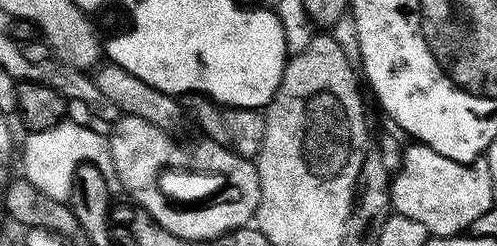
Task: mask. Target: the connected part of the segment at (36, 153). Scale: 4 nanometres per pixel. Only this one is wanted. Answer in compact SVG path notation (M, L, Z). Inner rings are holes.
M70 121L59 122L54 128L49 130L37 130L29 133L28 139L24 142L24 170L23 177L28 179L30 184L40 186L42 180L40 178L60 178L60 190L55 191L58 201L68 202L71 196L72 181L75 178L75 170L83 162L89 162L92 165L103 167L106 162L106 138L102 133L99 134L99 129L91 126L79 126Z

